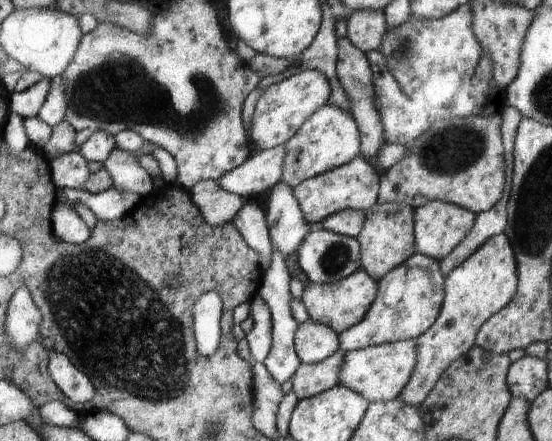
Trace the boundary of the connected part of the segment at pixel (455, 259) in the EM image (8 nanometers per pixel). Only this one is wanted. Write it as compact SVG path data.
M510 180L510 186L505 186L506 194L503 194L501 201L488 212L477 215L474 228L464 242L440 261L446 277L455 268L462 266L487 240L505 232L509 221L507 206L511 197L512 181Z

